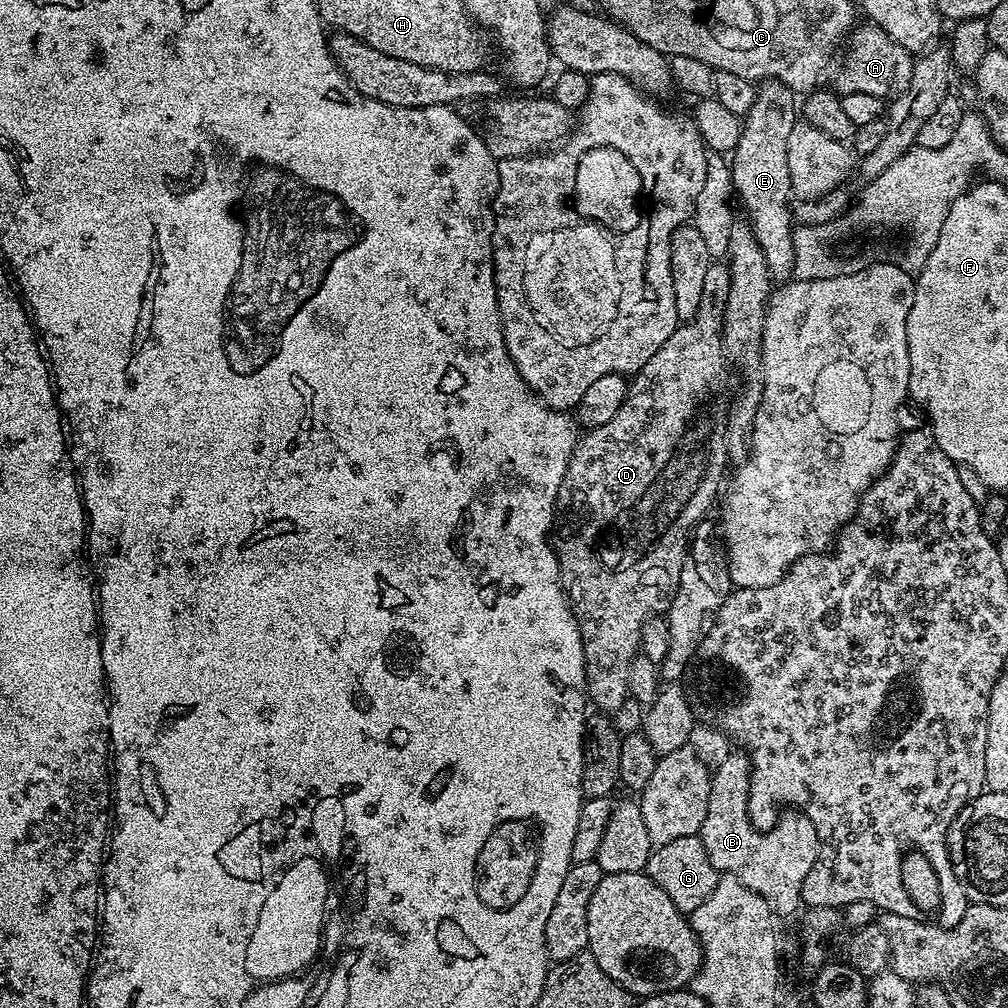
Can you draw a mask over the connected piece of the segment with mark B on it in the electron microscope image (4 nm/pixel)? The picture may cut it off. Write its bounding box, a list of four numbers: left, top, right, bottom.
[698,750,817,917]

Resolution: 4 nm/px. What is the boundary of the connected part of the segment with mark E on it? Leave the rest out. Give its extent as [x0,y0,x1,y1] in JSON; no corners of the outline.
[730,80,798,282]

